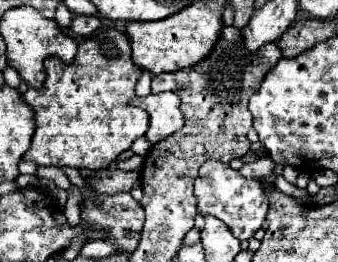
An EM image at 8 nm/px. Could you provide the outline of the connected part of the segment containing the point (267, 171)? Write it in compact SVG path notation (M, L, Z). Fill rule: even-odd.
M268 156L260 158L260 160L252 162L252 164L244 164L240 168L240 174L244 178L248 178L248 180L262 180L266 176L272 176L272 172L274 172L274 162Z

